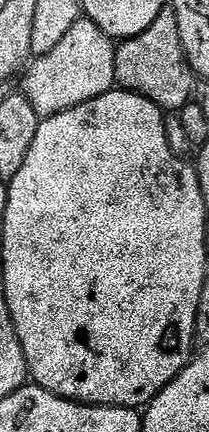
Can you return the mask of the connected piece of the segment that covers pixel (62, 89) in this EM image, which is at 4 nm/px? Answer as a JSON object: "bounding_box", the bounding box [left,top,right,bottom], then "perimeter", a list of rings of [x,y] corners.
{"bounding_box":[23,19,116,119],"perimeter":[[[78,19],[71,32],[51,52],[40,55],[26,71],[23,94],[40,119],[53,118],[91,99],[105,95],[116,85],[116,45],[94,22]]]}

